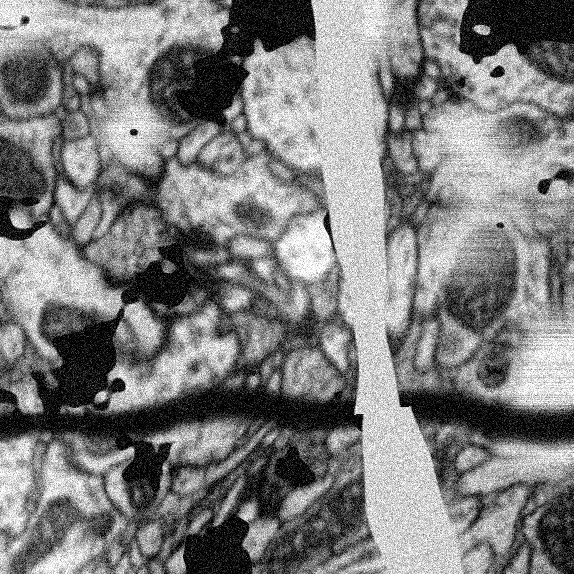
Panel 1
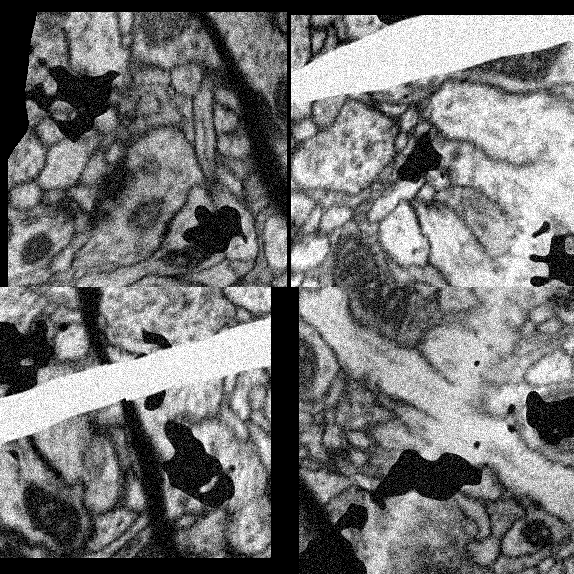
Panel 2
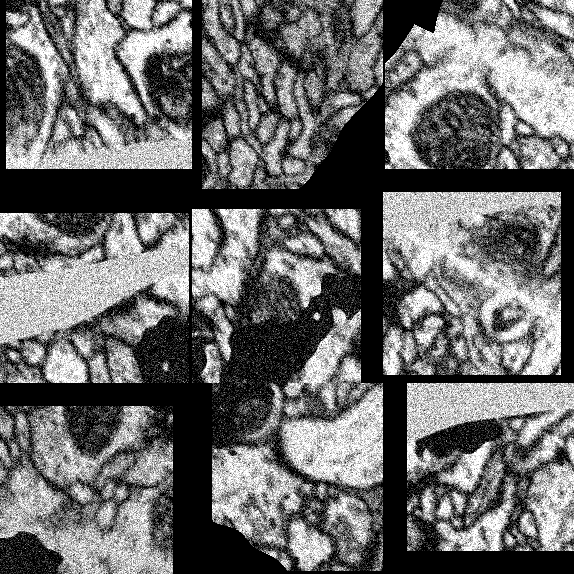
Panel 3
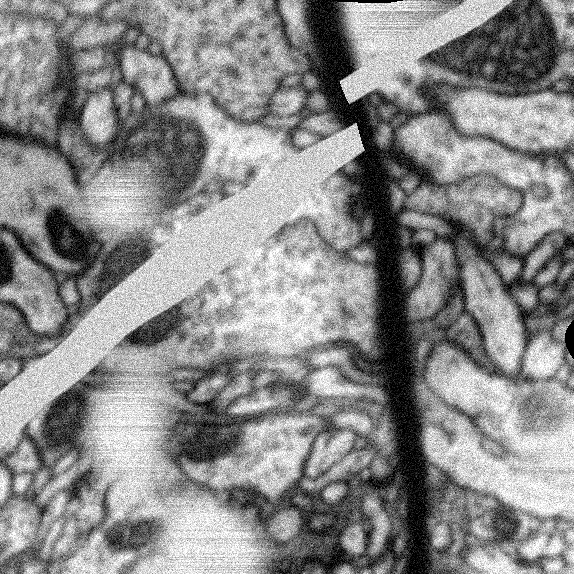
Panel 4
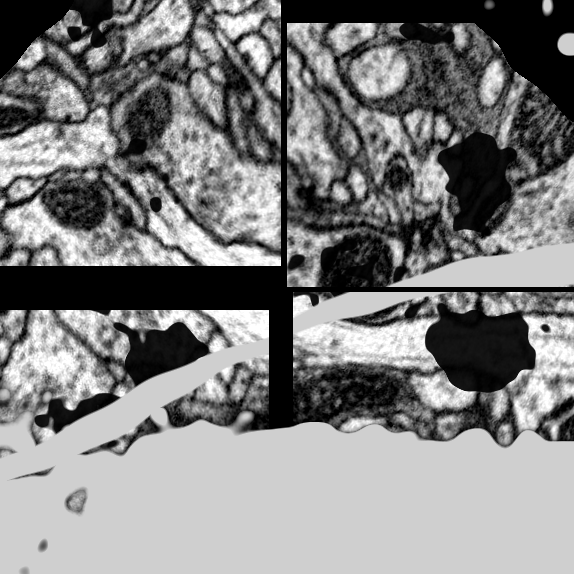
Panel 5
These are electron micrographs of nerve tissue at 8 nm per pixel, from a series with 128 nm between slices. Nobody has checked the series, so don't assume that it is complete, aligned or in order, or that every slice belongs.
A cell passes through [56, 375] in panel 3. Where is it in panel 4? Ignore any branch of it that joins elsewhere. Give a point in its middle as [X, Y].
[96, 114]

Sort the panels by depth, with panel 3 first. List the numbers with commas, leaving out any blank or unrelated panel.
3, 1, 4, 2, 5

